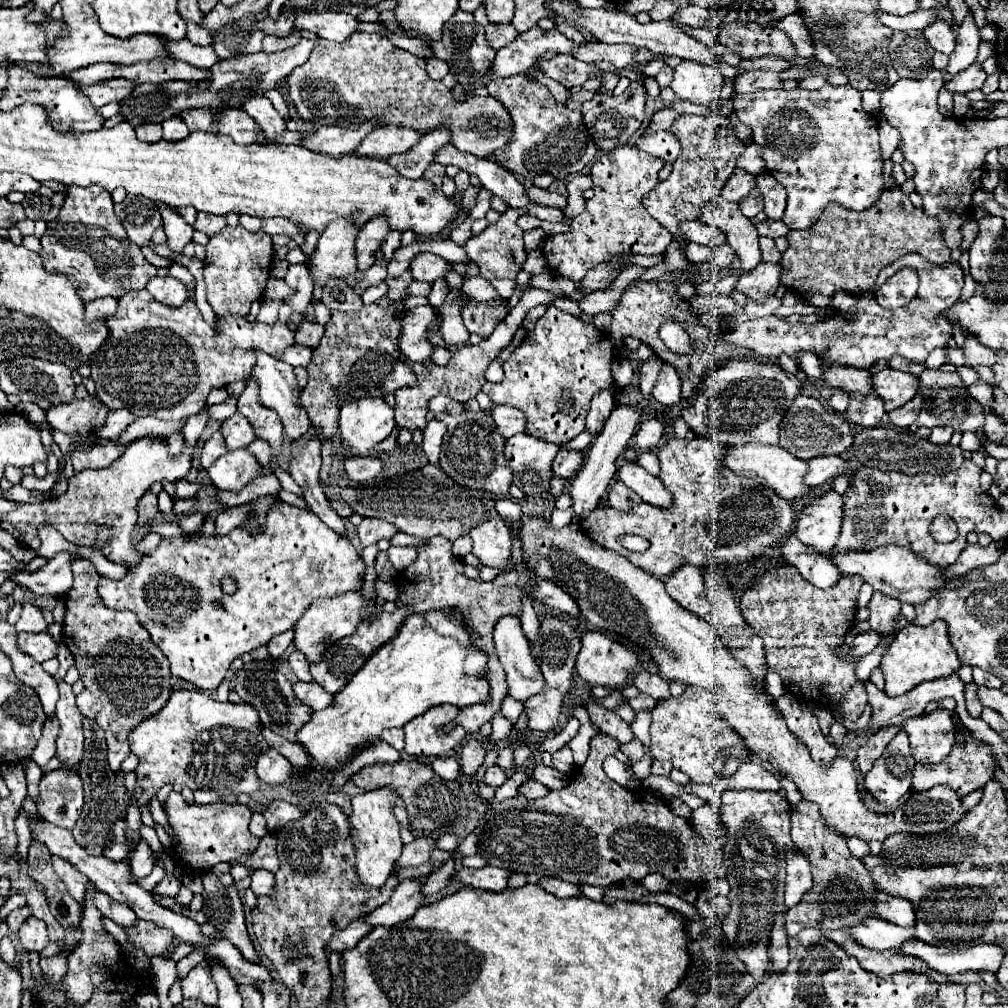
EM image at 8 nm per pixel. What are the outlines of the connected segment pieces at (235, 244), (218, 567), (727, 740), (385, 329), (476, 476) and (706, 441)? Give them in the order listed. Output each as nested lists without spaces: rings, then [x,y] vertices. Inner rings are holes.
[[[226,226],[222,232],[210,238],[206,244],[204,278],[208,284],[208,302],[214,312],[220,314],[240,314],[250,312],[250,304],[262,296],[264,286],[270,278],[272,262],[272,240],[264,232],[248,232],[242,226]]]
[[[278,500],[268,518],[264,532],[252,536],[240,526],[226,536],[204,536],[200,532],[184,536],[164,536],[154,552],[128,568],[122,580],[100,578],[98,596],[106,608],[130,610],[138,616],[152,642],[166,654],[170,672],[202,690],[216,690],[228,676],[230,662],[244,652],[266,646],[272,636],[295,625],[315,598],[332,598],[340,592],[360,590],[366,576],[366,564],[350,540],[332,532],[312,510],[290,506]],[[232,576],[238,582],[236,594],[224,594],[220,580]]]
[[[691,685],[686,686],[680,696],[670,696],[652,710],[650,736],[652,756],[656,760],[670,760],[676,770],[688,774],[688,778],[696,784],[708,784],[719,777],[726,762],[726,756],[720,750],[740,742],[740,736],[732,734],[728,724],[718,716],[713,694]]]
[[[378,304],[364,306],[352,314],[332,312],[332,320],[326,324],[324,336],[314,348],[308,364],[310,380],[300,394],[302,408],[308,412],[312,426],[322,432],[320,438],[330,438],[338,430],[336,400],[342,400],[344,394],[356,398],[364,394],[384,398],[384,394],[394,394],[400,386],[410,386],[416,380],[410,368],[412,364],[406,358],[400,358],[400,324],[392,318],[392,312],[396,312],[394,306],[380,308]]]
[[[468,412],[460,416],[436,414],[436,420],[444,422],[448,428],[442,438],[442,470],[452,480],[470,490],[478,490],[492,496],[506,496],[512,486],[512,468],[504,458],[504,438],[496,434],[496,428],[492,426],[492,418],[488,418],[488,412]]]
[[[698,436],[694,440],[670,438],[658,450],[658,458],[660,458],[660,480],[672,492],[674,506],[668,510],[656,510],[654,506],[644,506],[642,502],[640,506],[636,506],[636,510],[632,510],[632,514],[620,514],[618,510],[600,506],[582,518],[580,522],[582,532],[588,534],[596,544],[622,554],[634,566],[654,574],[656,578],[664,578],[672,574],[682,564],[694,564],[702,568],[708,562],[714,562],[714,564],[720,564],[718,568],[724,570],[726,566],[736,566],[764,554],[766,546],[778,544],[780,538],[786,538],[788,532],[792,532],[794,508],[790,506],[788,500],[780,498],[778,494],[772,494],[772,490],[764,490],[764,486],[756,486],[756,482],[744,482],[744,478],[736,478],[736,474],[730,474],[730,470],[724,470],[724,464],[720,462],[722,452],[724,450],[720,442],[712,438],[704,438],[704,436],[702,438]],[[624,534],[636,534],[646,538],[650,542],[648,550],[638,554],[622,548],[618,544],[618,536],[624,536]]]

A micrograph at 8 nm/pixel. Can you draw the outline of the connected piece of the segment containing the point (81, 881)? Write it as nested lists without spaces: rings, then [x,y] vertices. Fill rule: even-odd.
[[[52,856],[52,866],[56,870],[56,874],[64,880],[66,890],[78,900],[84,902],[84,886],[86,886],[86,876],[80,874],[70,862],[66,862],[64,858],[56,858]]]

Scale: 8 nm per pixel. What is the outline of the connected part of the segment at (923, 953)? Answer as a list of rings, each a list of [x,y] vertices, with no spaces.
[[[906,940],[896,950],[898,954],[908,954],[924,960],[930,964],[930,968],[942,972],[942,974],[960,974],[966,970],[990,970],[996,972],[1004,950],[1000,946],[988,946],[988,944],[958,944],[958,946],[924,946],[924,942]]]

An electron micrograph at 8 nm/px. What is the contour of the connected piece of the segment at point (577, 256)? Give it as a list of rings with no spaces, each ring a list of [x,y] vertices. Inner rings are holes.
[[[620,146],[610,154],[598,156],[590,166],[594,178],[594,196],[586,200],[586,208],[572,220],[568,232],[552,234],[544,242],[544,256],[554,274],[566,276],[576,284],[582,282],[584,274],[608,262],[618,254],[664,254],[672,242],[672,234],[652,218],[642,206],[642,196],[658,184],[658,172],[666,162],[636,146]]]

